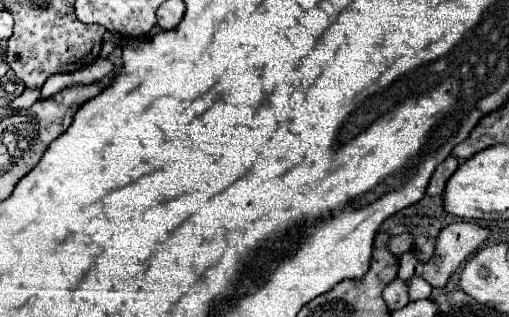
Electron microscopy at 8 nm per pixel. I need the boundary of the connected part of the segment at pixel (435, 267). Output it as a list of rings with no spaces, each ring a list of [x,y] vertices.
[[[455,222],[455,224],[449,224],[441,230],[439,238],[437,238],[437,244],[435,244],[435,258],[429,262],[429,264],[421,264],[417,258],[413,258],[411,252],[403,254],[401,260],[399,260],[399,278],[403,280],[409,280],[411,276],[421,276],[425,278],[431,286],[445,286],[447,278],[457,270],[457,266],[461,262],[465,262],[473,252],[479,250],[479,246],[489,238],[489,230],[483,228],[483,226],[477,226],[477,224],[471,224],[471,222]]]

